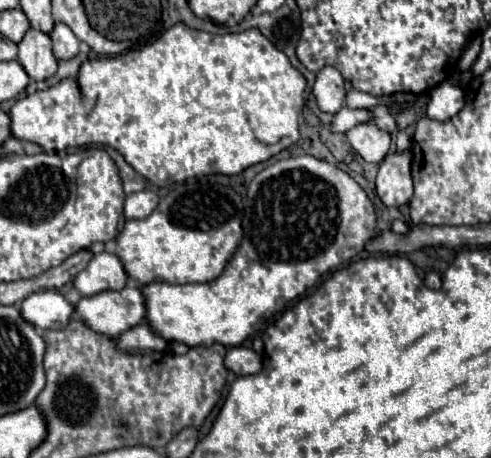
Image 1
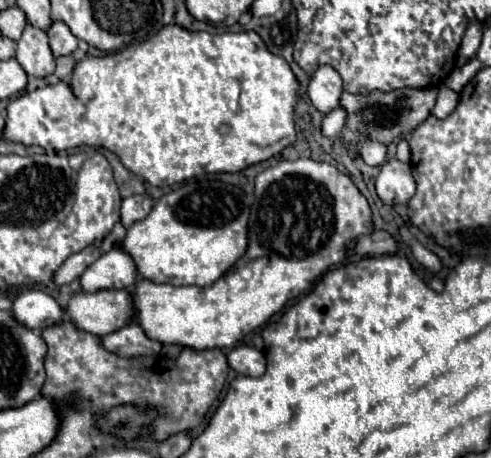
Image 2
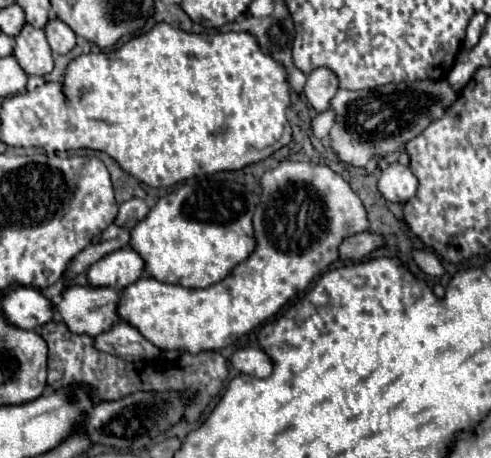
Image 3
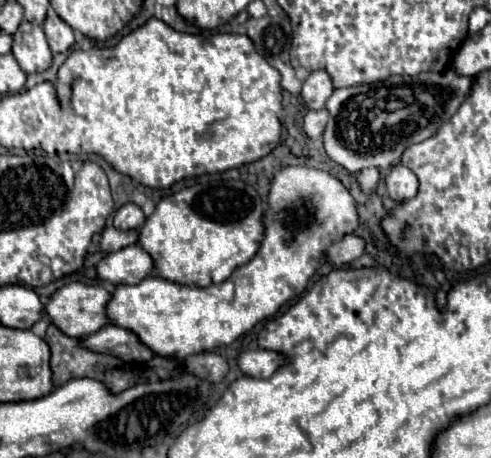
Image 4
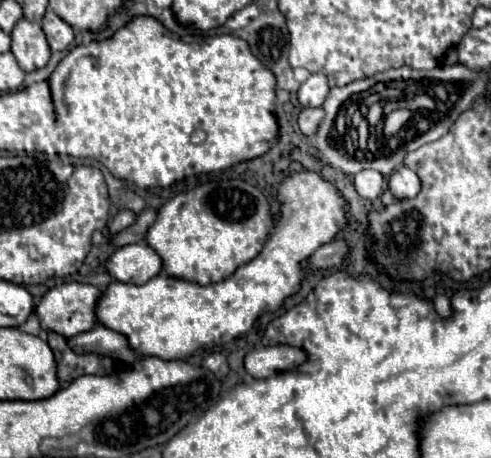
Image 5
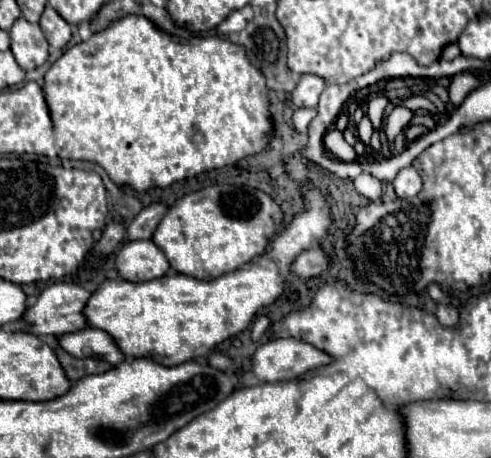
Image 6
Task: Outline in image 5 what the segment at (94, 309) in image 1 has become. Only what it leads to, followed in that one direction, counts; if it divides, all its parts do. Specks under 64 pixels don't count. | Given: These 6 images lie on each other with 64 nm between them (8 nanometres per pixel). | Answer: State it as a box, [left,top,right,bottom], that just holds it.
[34,282,100,338]

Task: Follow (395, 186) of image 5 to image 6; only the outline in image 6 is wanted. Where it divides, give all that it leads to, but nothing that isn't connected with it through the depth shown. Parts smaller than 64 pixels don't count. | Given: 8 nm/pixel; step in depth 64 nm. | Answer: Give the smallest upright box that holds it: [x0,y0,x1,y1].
[394,168,422,198]

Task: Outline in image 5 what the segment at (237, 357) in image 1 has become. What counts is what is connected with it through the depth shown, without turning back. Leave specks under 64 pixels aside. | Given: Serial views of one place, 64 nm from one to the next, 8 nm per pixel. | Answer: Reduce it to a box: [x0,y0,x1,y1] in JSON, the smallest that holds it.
[244,344,308,378]

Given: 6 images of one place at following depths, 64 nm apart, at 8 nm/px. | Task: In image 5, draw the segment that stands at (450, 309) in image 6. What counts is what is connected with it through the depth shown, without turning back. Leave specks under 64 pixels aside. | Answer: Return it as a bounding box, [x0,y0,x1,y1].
[434,296,452,318]

